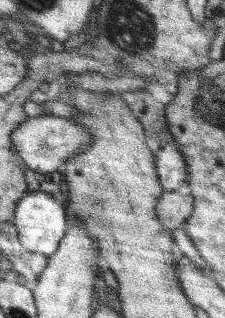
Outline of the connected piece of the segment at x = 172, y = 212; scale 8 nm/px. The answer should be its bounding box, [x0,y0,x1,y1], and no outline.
[157,190,194,231]

